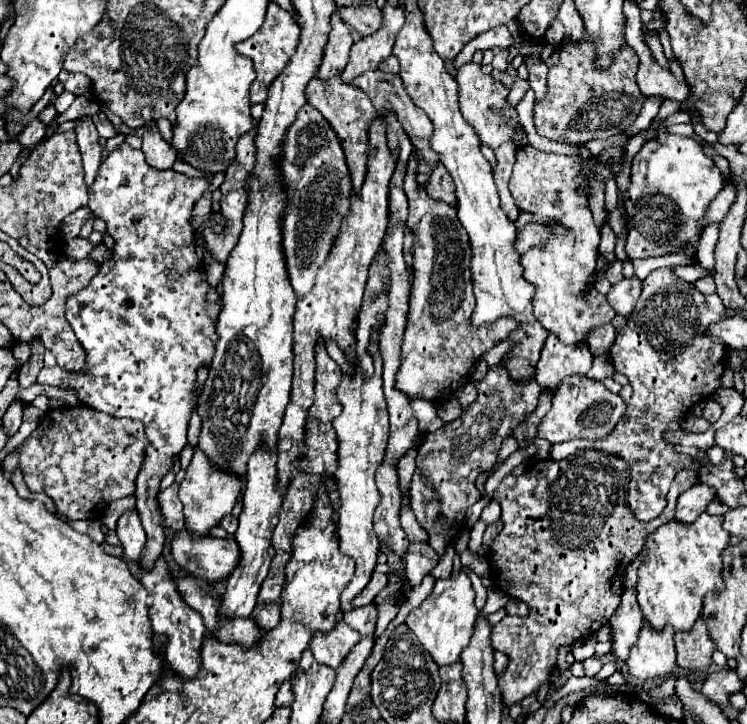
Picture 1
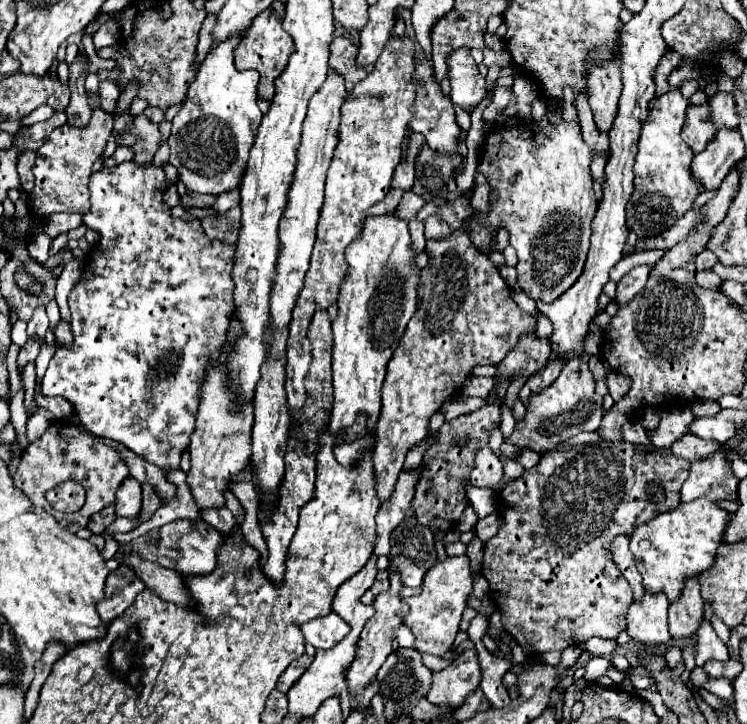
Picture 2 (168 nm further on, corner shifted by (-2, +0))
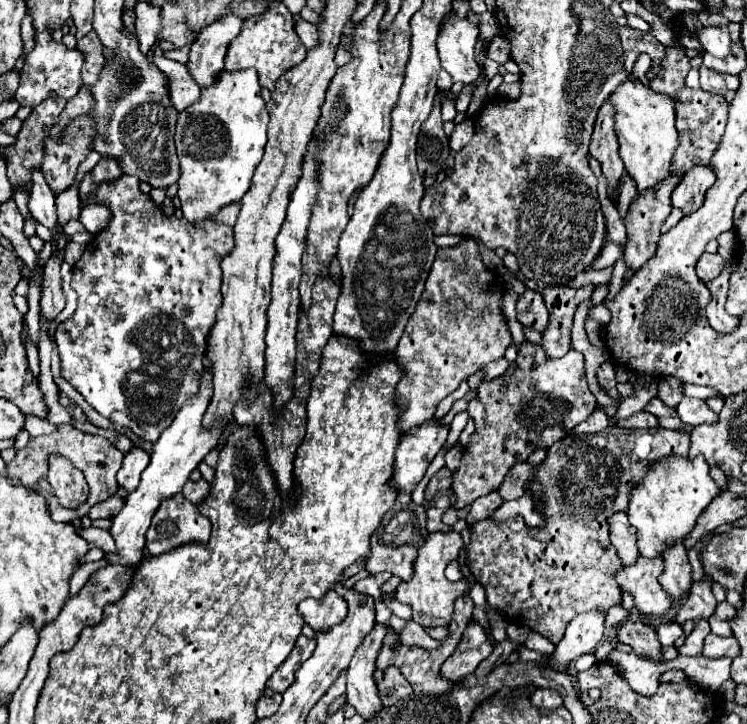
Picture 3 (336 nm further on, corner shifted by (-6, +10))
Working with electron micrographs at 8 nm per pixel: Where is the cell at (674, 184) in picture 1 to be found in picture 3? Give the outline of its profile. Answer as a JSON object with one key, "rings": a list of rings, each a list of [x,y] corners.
{"rings":[[[626,80],[610,94],[616,106],[616,134],[620,142],[620,156],[624,160],[626,172],[636,182],[638,192],[646,192],[666,180],[672,170],[672,156],[678,148],[676,132],[676,102],[672,96],[664,96],[644,86],[642,82]]]}

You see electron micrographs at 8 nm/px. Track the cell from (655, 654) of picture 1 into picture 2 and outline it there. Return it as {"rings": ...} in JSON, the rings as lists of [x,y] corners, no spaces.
{"rings":[[[644,592],[640,600],[632,600],[626,612],[626,632],[636,644],[664,644],[668,634],[668,598],[664,594]]]}

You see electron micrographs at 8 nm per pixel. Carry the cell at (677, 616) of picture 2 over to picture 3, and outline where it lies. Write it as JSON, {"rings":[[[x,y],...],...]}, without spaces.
{"rings":[[[678,542],[664,552],[664,572],[660,576],[660,584],[674,602],[682,600],[690,592],[694,580],[684,544]]]}

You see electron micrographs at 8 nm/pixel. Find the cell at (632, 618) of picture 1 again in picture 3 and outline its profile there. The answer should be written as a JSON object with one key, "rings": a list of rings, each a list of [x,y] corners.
{"rings":[[[614,514],[610,518],[610,542],[614,544],[618,558],[622,560],[622,564],[636,564],[636,556],[638,556],[638,548],[636,548],[636,528],[632,528],[632,524],[628,522],[626,514]]]}

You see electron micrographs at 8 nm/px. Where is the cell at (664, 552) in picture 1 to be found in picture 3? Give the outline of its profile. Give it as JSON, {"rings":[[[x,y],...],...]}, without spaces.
{"rings":[[[698,456],[694,462],[682,458],[664,458],[658,464],[652,464],[648,476],[644,476],[644,480],[632,490],[626,512],[630,524],[638,530],[640,556],[654,560],[672,548],[672,544],[684,542],[696,526],[698,516],[718,494],[720,488],[712,480],[710,468],[702,456]]]}

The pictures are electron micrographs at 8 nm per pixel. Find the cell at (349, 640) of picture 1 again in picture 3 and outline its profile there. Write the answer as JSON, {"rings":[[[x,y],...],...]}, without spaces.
{"rings":[[[328,590],[328,594],[322,600],[304,600],[298,604],[300,616],[306,620],[306,624],[312,626],[312,630],[320,632],[324,628],[332,628],[344,620],[348,612],[348,604],[342,596],[338,596],[334,590]]]}

